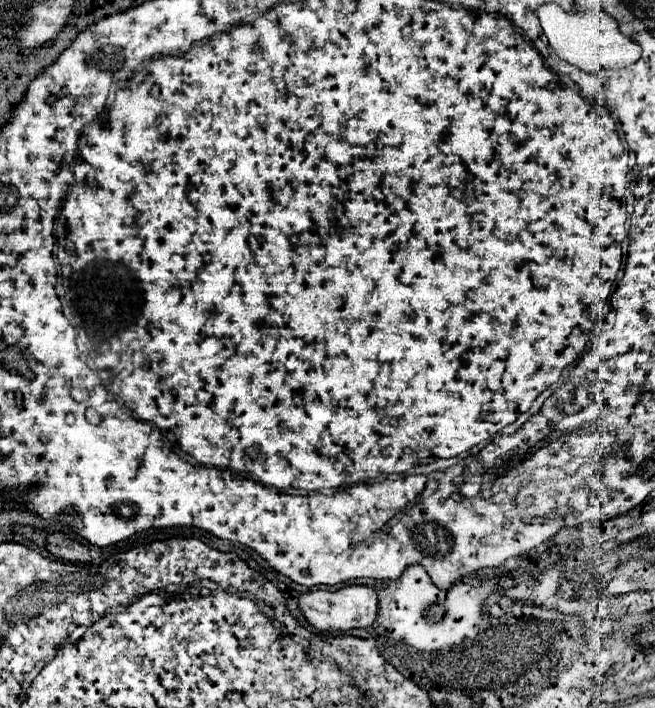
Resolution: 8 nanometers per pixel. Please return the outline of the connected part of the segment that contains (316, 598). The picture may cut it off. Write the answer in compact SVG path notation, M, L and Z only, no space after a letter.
M352 584L344 586L340 590L312 590L302 594L298 600L298 610L302 616L322 632L348 632L352 628L366 628L374 622L376 610L378 610L378 598L376 592L368 586Z

